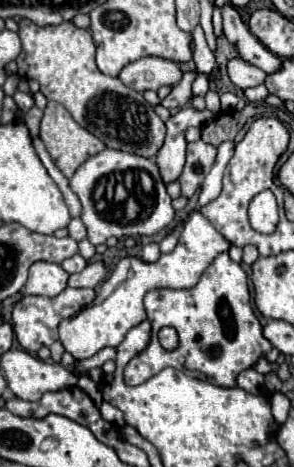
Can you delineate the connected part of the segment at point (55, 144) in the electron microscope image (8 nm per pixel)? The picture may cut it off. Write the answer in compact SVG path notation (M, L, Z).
M48 101L46 109L44 109L44 117L42 117L42 125L40 125L40 139L44 141L50 157L54 159L56 167L70 179L76 169L86 161L86 157L90 155L96 155L98 151L102 151L106 145L94 137L92 133L88 133L84 127L80 127L72 115L66 111L64 105L56 103L56 101Z

